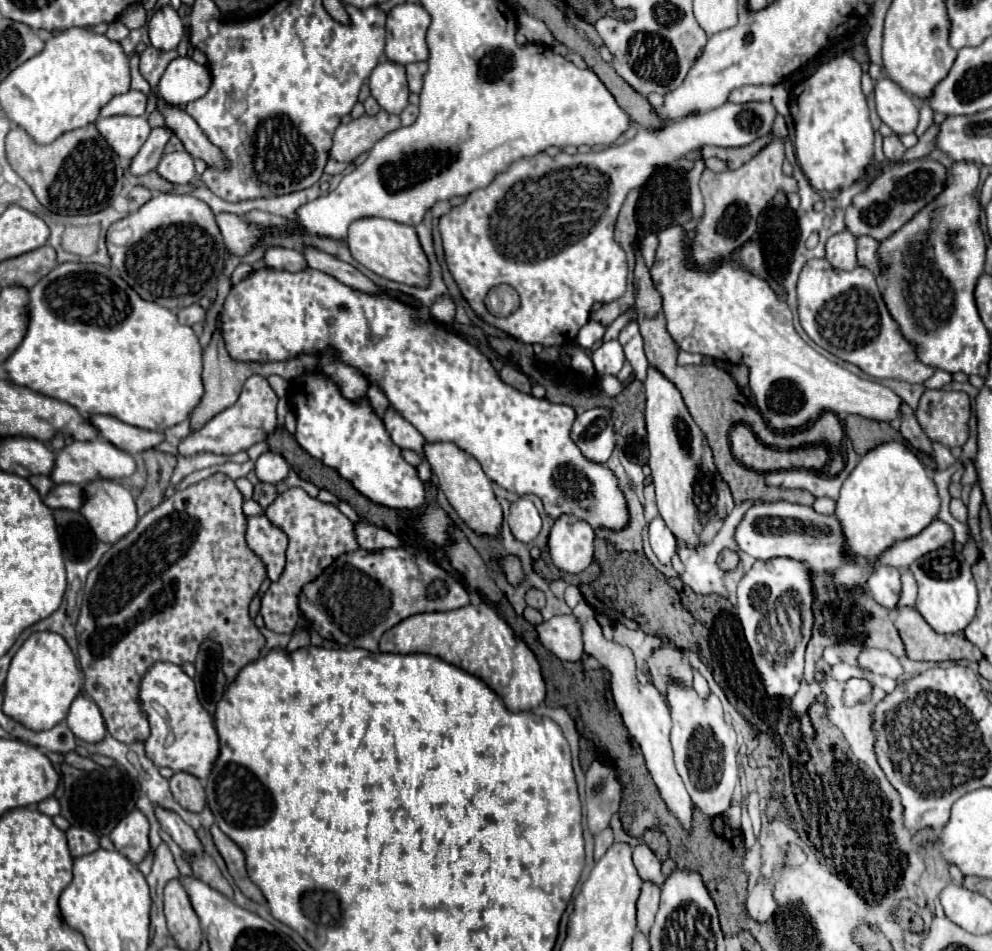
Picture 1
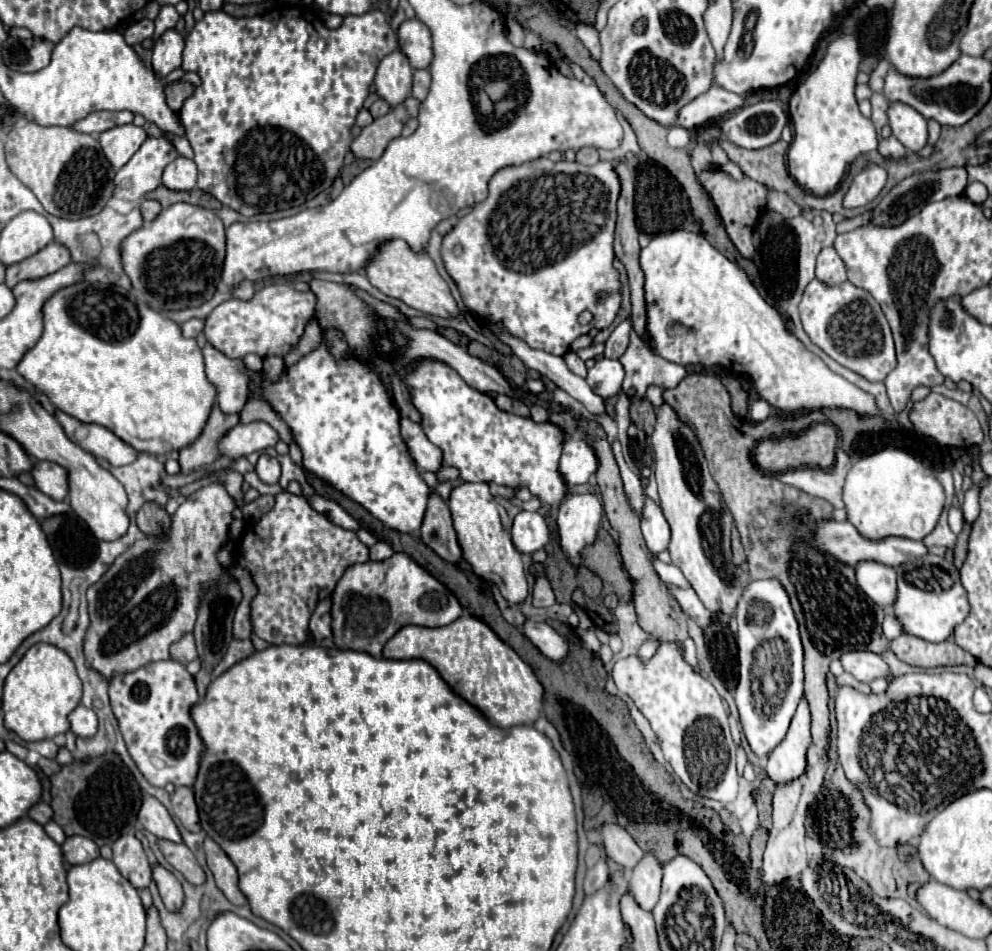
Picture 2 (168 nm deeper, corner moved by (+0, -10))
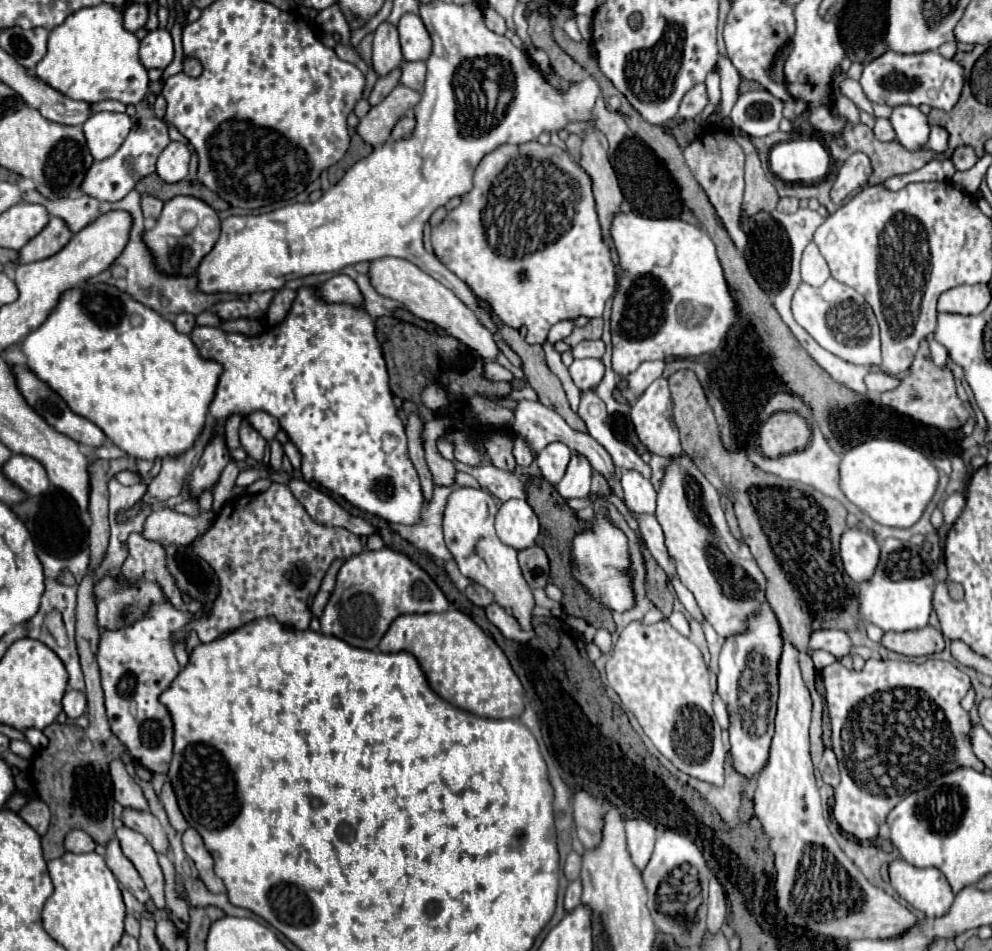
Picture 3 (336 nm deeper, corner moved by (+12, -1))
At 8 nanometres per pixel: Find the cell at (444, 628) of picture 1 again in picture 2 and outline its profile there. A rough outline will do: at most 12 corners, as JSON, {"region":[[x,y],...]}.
{"region":[[483,620],[403,626],[421,658],[491,724],[533,724],[543,686]]}

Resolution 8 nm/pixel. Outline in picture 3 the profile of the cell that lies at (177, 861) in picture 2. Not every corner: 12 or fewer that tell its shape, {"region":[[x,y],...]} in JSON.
{"region":[[123,809],[121,821],[143,833],[157,853],[169,849],[167,833],[149,811]]}

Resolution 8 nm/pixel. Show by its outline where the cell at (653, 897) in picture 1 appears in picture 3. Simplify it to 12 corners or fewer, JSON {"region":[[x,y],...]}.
{"region":[[627,819],[627,847],[643,869],[653,853],[655,827]]}

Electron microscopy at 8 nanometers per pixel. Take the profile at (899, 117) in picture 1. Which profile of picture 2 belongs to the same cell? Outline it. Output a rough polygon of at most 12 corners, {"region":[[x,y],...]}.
{"region":[[891,102],[893,136],[917,152],[927,144],[927,120],[903,102]]}

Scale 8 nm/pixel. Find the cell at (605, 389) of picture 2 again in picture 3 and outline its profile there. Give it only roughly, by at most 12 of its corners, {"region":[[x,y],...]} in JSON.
{"region":[[575,359],[569,373],[581,391],[595,389],[605,367],[599,359]]}

